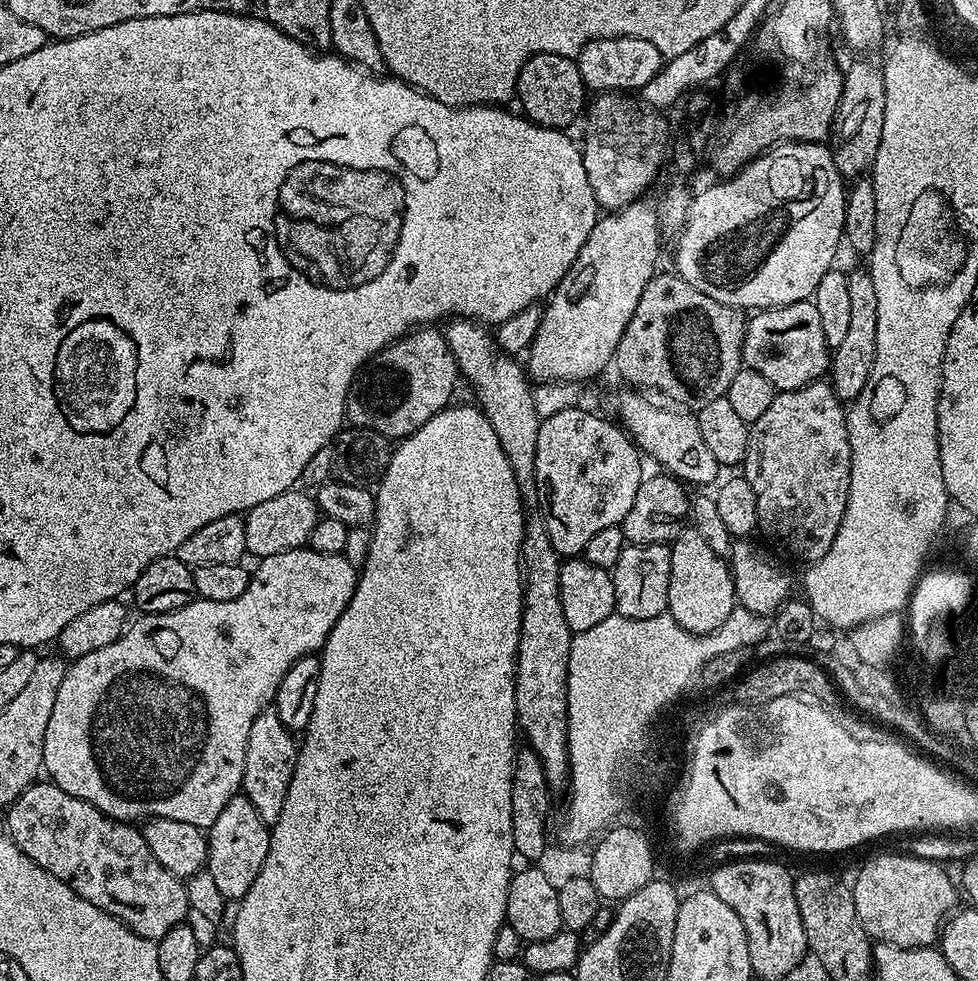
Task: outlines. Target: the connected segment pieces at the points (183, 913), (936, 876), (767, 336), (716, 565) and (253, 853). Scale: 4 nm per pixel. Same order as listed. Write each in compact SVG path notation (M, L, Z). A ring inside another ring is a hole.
M37 782L6 810L6 831L12 841L38 866L66 882L86 902L121 920L142 940L158 942L190 916L188 890L146 846L139 827L115 820L90 802L66 794L51 782Z
M876 856L866 861L856 881L851 881L854 910L858 910L858 918L873 941L903 948L926 948L937 943L942 925L957 907L958 888L952 885L948 868L943 863L927 859L920 856Z
M811 300L794 302L777 308L757 311L747 321L742 342L742 364L754 368L782 392L789 392L807 384L819 381L829 371L830 349L826 334L822 334L822 321Z
M687 530L671 541L670 547L670 590L668 591L667 615L678 622L687 632L705 636L707 632L718 630L722 622L737 607L736 591L732 581L732 569L723 556L714 554L710 545L702 539L702 534Z
M237 794L222 806L222 814L214 818L212 827L207 829L208 862L206 870L210 878L218 885L219 892L224 895L225 901L239 902L254 886L254 878L262 870L262 862L266 862L266 854L270 850L272 837L269 825L258 818L258 810L254 810L254 802L243 794Z

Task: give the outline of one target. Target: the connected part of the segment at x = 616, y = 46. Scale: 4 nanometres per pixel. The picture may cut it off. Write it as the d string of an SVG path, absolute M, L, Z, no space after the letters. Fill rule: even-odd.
M615 36L614 38L598 38L586 42L582 50L574 58L578 66L578 74L582 74L582 82L589 93L623 92L635 93L643 90L646 82L658 74L658 70L664 67L665 56L646 42L646 38L630 38L629 36Z

